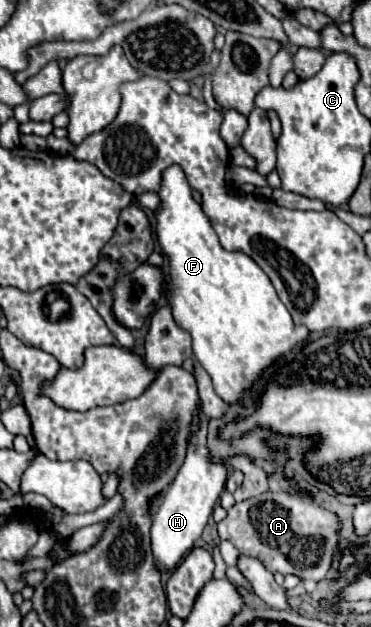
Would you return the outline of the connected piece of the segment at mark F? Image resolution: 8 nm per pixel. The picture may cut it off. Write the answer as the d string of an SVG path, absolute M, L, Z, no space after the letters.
M174 164L164 172L160 200L162 200L162 208L156 212L158 214L156 234L162 246L162 252L168 254L170 258L172 278L170 278L168 302L170 302L172 314L176 322L186 332L190 332L194 356L200 360L204 370L210 374L216 394L226 404L240 404L242 396L254 388L256 380L264 374L264 370L270 368L286 352L290 352L296 344L306 340L310 332L308 328L296 326L292 322L290 312L280 302L270 278L262 272L262 268L250 256L242 252L226 252L220 246L218 234L214 232L210 220L202 212L200 204L194 202L192 198L190 186L180 166Z

